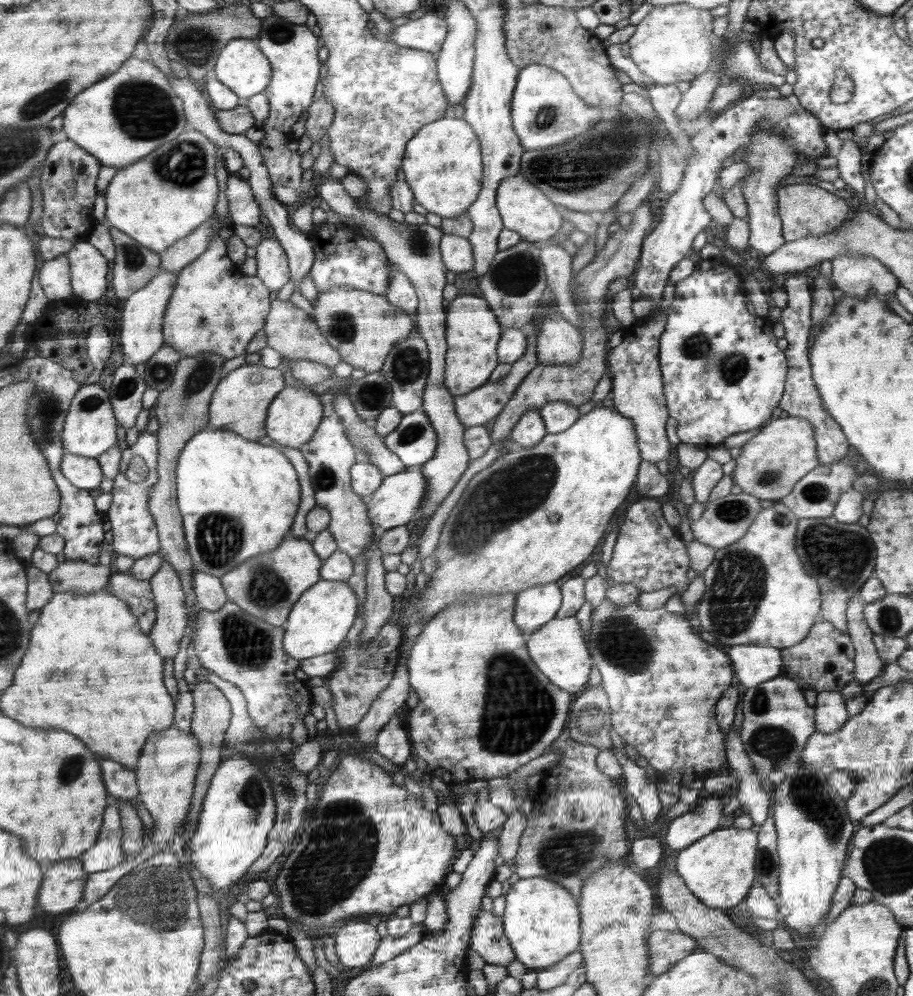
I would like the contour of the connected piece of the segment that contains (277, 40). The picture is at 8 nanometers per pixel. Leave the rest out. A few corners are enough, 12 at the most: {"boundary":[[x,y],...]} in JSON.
{"boundary":[[271,14],[257,39],[272,64],[257,144],[272,187],[301,188],[287,141],[320,82],[318,38]]}

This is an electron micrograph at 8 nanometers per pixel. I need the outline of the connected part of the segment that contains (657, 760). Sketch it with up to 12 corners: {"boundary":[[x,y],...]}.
{"boundary":[[608,598],[590,654],[611,726],[682,787],[728,761],[726,649]]}

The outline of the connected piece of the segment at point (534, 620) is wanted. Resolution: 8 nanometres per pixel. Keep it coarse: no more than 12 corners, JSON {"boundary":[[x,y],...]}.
{"boundary":[[560,584],[517,594],[516,624],[528,636],[561,609]]}

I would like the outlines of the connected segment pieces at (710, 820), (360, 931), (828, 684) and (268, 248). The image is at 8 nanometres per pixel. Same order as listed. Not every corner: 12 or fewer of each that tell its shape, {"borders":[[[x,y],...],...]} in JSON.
{"borders":[[[702,796],[670,821],[666,844],[681,851],[714,833],[724,802]],[[351,919],[334,937],[338,965],[369,964],[380,942],[376,928]],[[830,622],[781,649],[803,691],[840,693],[854,680],[855,648]],[[256,246],[257,273],[270,292],[288,282],[285,248]]]}

